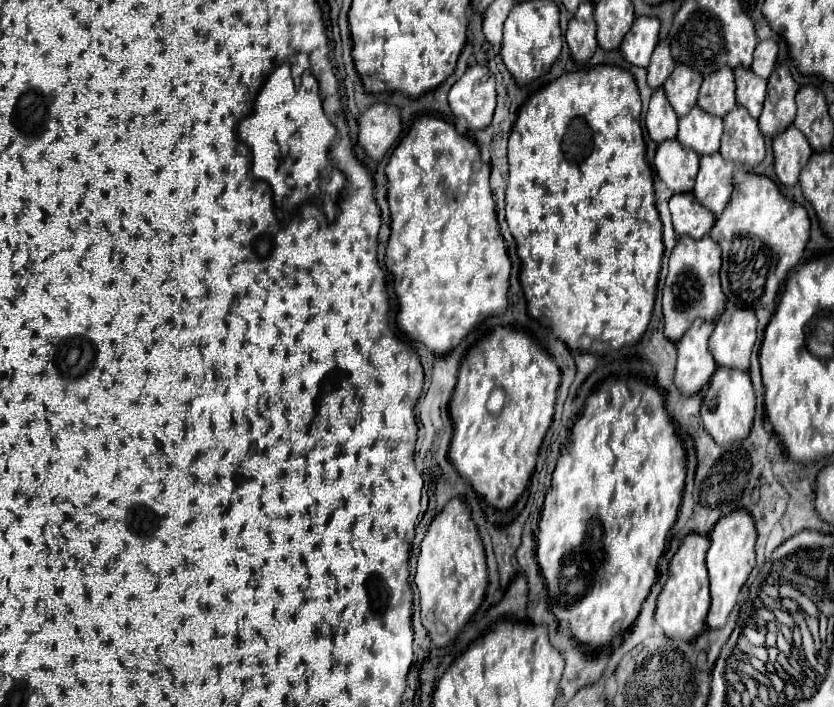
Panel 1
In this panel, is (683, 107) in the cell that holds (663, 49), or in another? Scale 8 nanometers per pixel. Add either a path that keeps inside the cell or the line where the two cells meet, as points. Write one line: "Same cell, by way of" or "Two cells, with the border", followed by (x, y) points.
Two cells, with the border (662, 88), (662, 86), (665, 84), (665, 81), (667, 80), (667, 77), (671, 75), (672, 70), (675, 68), (676, 63)

